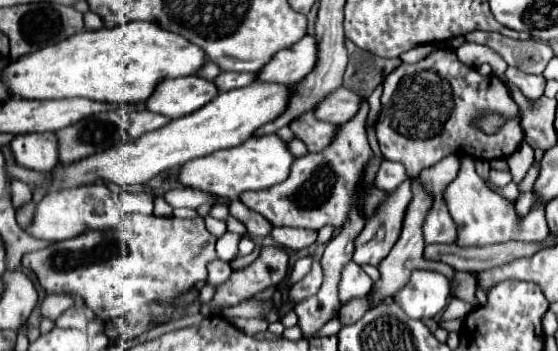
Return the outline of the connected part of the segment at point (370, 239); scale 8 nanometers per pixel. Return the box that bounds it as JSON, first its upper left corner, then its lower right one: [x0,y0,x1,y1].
[353,180,411,266]

